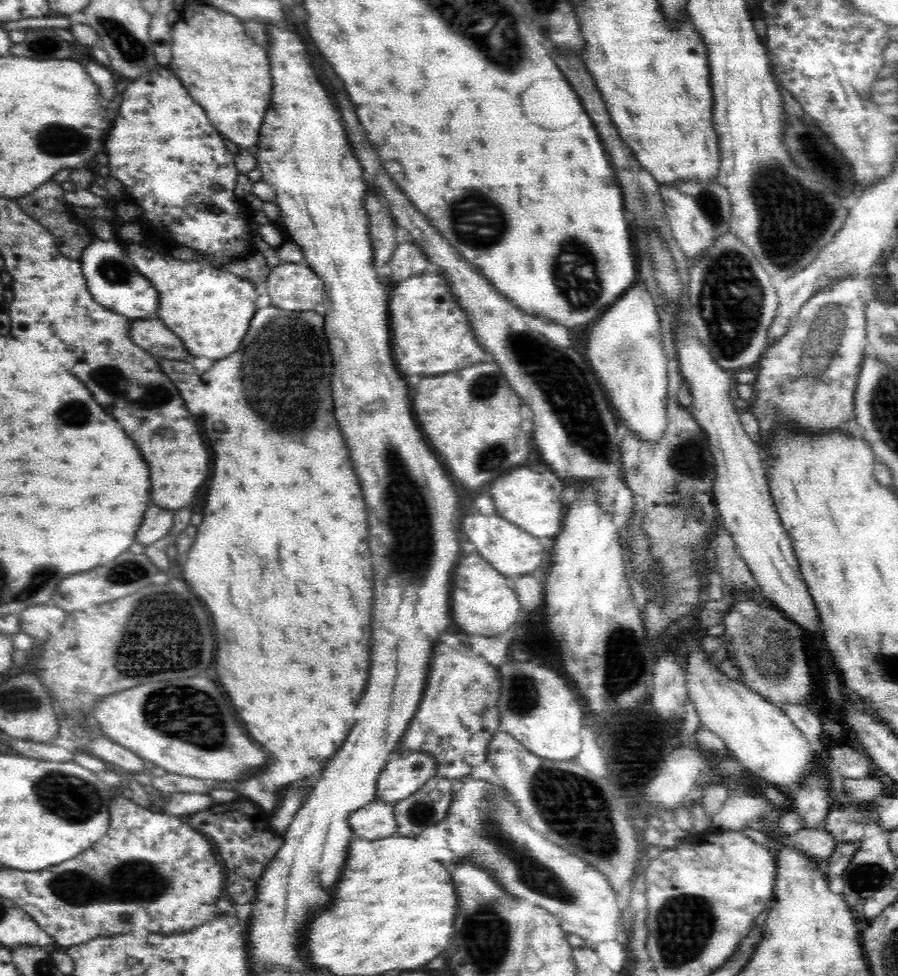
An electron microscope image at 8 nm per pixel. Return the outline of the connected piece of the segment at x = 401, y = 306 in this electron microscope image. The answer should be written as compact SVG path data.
M424 272L394 284L390 290L392 354L398 370L406 376L434 376L480 362L495 362L493 356L477 344L463 308L456 308L456 304L444 296L440 284L444 284L443 276Z

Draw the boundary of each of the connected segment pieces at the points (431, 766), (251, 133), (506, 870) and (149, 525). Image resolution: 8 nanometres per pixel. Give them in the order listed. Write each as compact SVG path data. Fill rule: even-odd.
M425 752L395 754L377 776L375 800L384 803L404 800L436 776L435 761Z
M192 2L188 6L184 4L184 8L179 9L179 15L178 21L171 27L172 59L168 67L182 80L194 102L204 108L212 126L224 139L232 140L242 149L256 146L273 89L272 76L268 76L268 60L264 60L264 48L254 44L252 38L246 36L243 21L228 15L228 12Z
M468 774L448 807L450 810L440 824L432 824L422 832L424 852L436 854L442 862L448 862L452 856L476 848L476 852L488 856L488 864L502 866L500 876L508 880L512 896L538 904L558 916L560 927L567 934L581 937L588 946L618 938L622 912L608 877L584 859L538 834L521 818L519 808L506 792L489 781ZM472 832L480 832L480 836L472 836Z
M151 503L144 511L140 528L136 531L136 542L138 549L143 549L149 544L168 536L172 526L174 511L165 510Z

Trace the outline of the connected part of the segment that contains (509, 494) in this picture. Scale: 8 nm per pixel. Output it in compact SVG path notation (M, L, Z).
M518 468L516 472L510 472L492 482L486 492L492 497L496 514L524 532L537 538L554 538L561 531L563 504L556 498L550 483L538 472L530 468Z

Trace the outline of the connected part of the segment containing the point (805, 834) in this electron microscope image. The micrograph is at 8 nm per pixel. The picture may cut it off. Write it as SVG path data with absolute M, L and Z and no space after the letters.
M824 826L802 828L792 836L788 836L784 841L790 847L796 847L798 851L802 851L806 855L814 855L814 857L820 857L821 859L828 859L836 846L834 837L830 835L830 831Z

